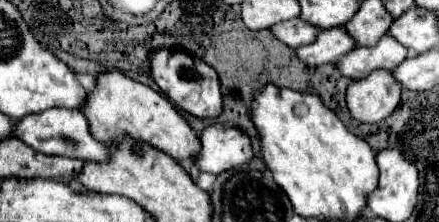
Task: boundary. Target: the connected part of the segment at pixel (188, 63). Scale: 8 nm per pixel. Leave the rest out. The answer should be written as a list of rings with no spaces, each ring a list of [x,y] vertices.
[[[161,51],[161,55],[153,55],[151,63],[151,77],[159,85],[159,89],[173,101],[177,103],[183,111],[203,117],[203,119],[213,119],[223,111],[223,97],[221,97],[221,83],[213,67],[207,63],[197,61],[191,55],[185,55],[183,51]]]

